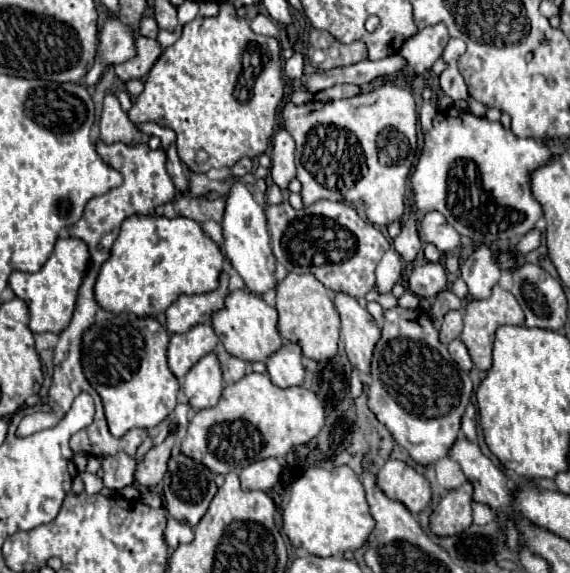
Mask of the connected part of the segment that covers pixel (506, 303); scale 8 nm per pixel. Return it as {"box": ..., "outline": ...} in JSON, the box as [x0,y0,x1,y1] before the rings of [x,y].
{"box":[461,286,525,372],"outline":[[[495,286],[493,294],[487,300],[469,300],[469,304],[465,308],[465,328],[463,328],[461,340],[467,346],[475,368],[483,370],[483,372],[487,372],[491,368],[493,340],[495,340],[495,330],[499,326],[505,326],[505,324],[523,324],[523,322],[525,322],[525,314],[523,314],[521,306],[519,306],[519,302],[515,300],[515,296],[511,292],[503,290],[501,286]]]}

